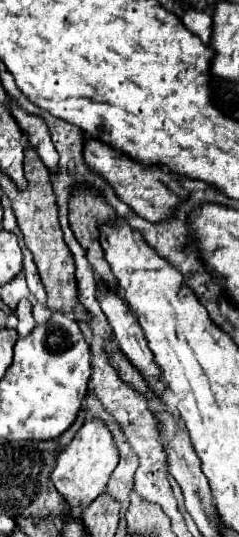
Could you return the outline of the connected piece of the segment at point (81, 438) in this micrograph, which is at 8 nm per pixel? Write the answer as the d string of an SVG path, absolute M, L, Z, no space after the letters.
M91 417L83 423L73 441L57 453L51 481L71 507L85 507L105 491L111 471L117 467L117 463L119 463L119 451L111 431L101 419Z

